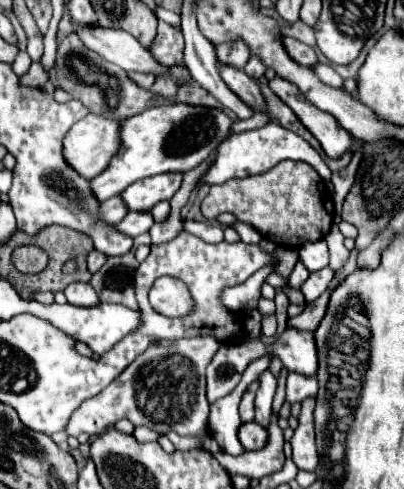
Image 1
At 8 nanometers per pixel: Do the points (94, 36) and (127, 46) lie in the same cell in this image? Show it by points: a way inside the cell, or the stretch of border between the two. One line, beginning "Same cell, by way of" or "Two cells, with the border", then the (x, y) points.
Same cell, by way of (111, 41)

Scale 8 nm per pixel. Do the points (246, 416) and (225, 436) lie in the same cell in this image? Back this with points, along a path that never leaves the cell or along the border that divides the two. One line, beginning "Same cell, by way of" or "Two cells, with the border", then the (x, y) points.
Two cells, with the border (242, 423), (239, 415), (239, 407), (243, 393), (247, 390), (247, 387), (249, 387), (251, 383), (254, 383), (256, 380), (258, 380)

